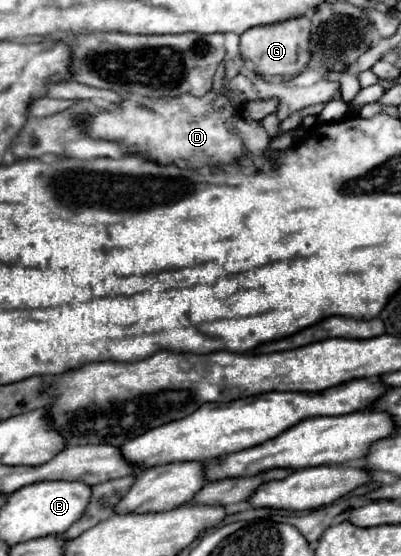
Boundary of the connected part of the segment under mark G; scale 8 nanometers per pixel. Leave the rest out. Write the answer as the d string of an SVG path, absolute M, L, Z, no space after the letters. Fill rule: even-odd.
M303 16L301 20L285 20L285 24L273 24L273 26L265 26L265 28L249 28L249 32L241 34L239 54L245 60L255 64L257 74L261 78L291 80L295 74L305 72L305 68L309 66L311 52L305 52L305 58L301 58L301 68L297 68L297 44L305 36L311 36L311 22L307 16Z

